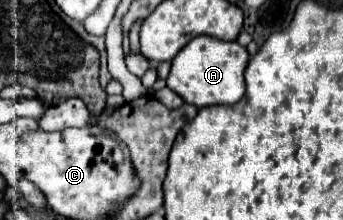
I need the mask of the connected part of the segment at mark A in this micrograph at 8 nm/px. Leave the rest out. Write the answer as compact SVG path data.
M213 36L193 38L181 52L171 60L171 72L167 76L167 86L177 92L185 102L203 108L213 104L237 104L245 94L243 72L247 68L249 54L237 42L217 40Z

